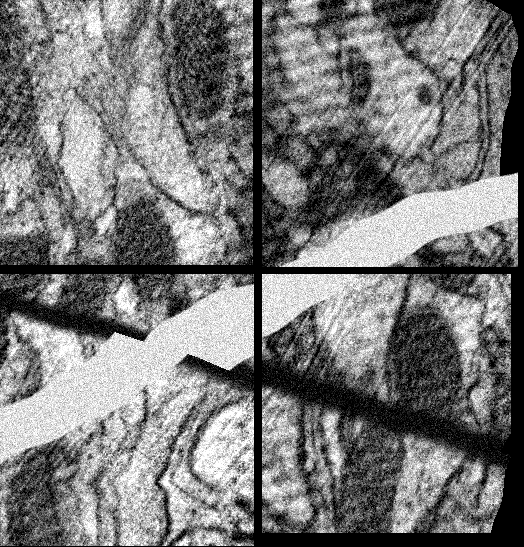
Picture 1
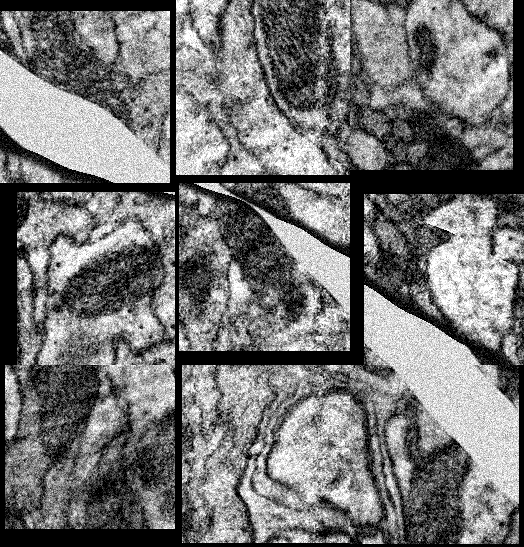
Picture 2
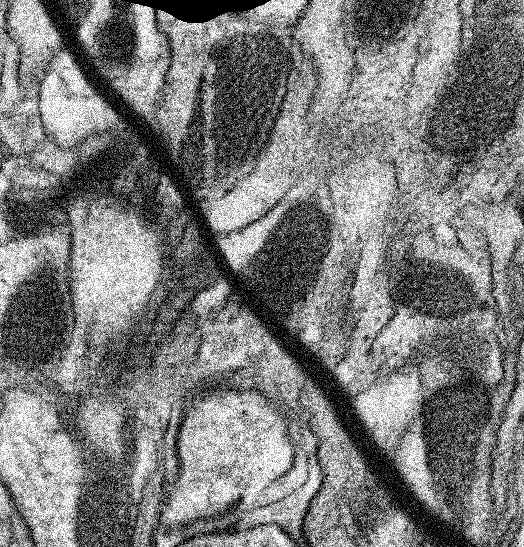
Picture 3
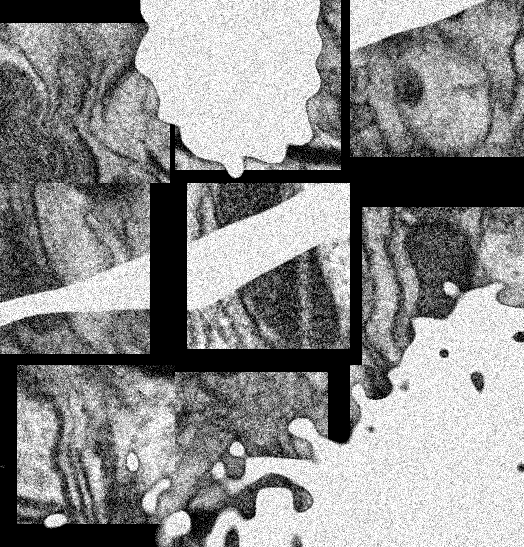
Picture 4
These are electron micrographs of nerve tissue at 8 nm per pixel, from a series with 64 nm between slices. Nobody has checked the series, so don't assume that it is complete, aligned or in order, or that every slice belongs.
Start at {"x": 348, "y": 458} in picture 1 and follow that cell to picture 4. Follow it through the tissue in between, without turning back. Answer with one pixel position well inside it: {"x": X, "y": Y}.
{"x": 147, "y": 465}

